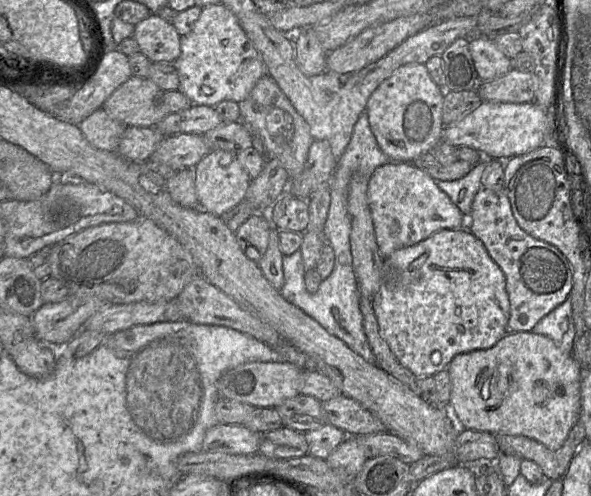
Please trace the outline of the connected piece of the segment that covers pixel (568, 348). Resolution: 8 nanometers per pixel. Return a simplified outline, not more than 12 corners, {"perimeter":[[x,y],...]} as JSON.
{"perimeter":[[569,297],[531,332],[572,354],[575,325]]}

